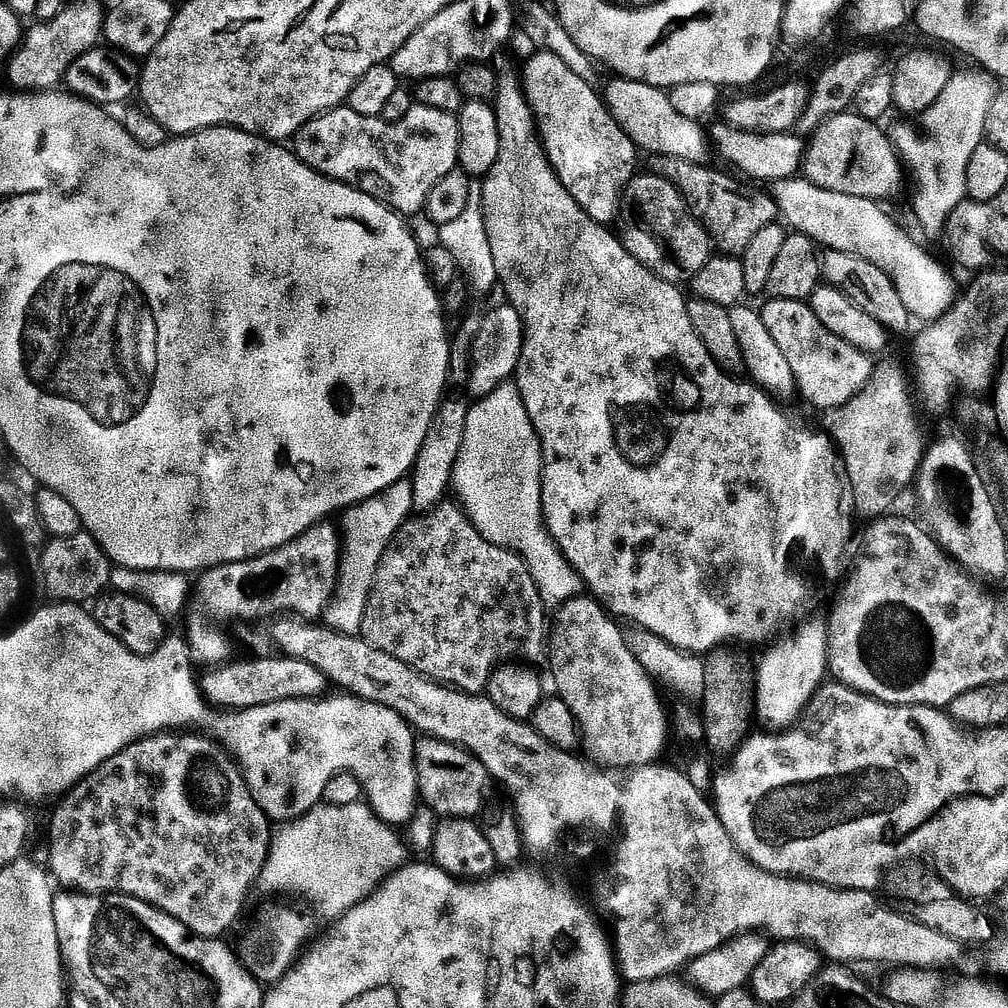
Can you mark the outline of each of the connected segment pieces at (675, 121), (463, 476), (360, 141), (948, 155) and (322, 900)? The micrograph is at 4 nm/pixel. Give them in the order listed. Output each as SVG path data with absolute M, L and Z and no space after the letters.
M616 78L613 81L604 92L605 103L616 124L631 138L639 151L646 151L650 156L674 157L692 163L706 160L708 138L705 129L703 132L701 128L703 125L675 110L667 91L636 80Z
M515 383L498 386L494 394L471 405L469 417L466 418L465 442L462 443L457 465L454 466L451 487L460 495L458 500L468 513L468 519L488 541L523 558L538 586L544 605L556 610L561 604L567 604L581 595L582 579L576 572L575 565L564 556L563 549L556 544L555 537L548 532L548 525L544 520L544 446L536 424L528 413L524 395Z
M341 106L331 108L328 112L316 116L302 130L298 130L294 137L294 151L306 166L339 184L349 184L361 192L370 194L375 200L381 200L393 212L399 212L405 218L411 218L425 211L432 192L458 167L460 163L460 122L453 113L442 110L430 110L414 106L406 118L397 124L389 124L379 116L363 116L352 108Z
M957 71L950 78L946 90L938 94L938 102L919 113L920 136L912 132L905 140L895 141L897 153L902 157L911 179L912 176L916 179L916 197L912 200L912 212L916 215L921 230L928 236L943 237L954 210L959 204L965 203L968 195L968 163L974 150L978 150L978 146L985 143L984 127L998 91L998 84L991 72L975 71Z
M321 802L306 815L287 821L284 828L275 833L272 848L268 851L268 861L260 872L259 891L289 892L292 896L305 896L312 904L324 908L328 922L335 922L371 896L393 872L404 867L404 844L395 827L385 824L367 803L334 805Z

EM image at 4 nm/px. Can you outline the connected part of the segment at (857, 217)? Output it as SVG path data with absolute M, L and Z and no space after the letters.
M795 176L785 180L775 181L770 188L770 195L776 203L779 215L793 227L791 228L799 235L810 237L823 249L839 250L842 253L854 254L855 257L865 258L868 262L878 266L878 269L893 280L898 294L909 317L916 316L920 322L935 322L945 313L952 309L952 305L958 299L956 284L952 281L952 276L927 252L924 248L919 248L886 213L881 205L872 199L862 198L860 195L838 194L837 191L828 191L825 188L814 186L809 180L802 176Z

